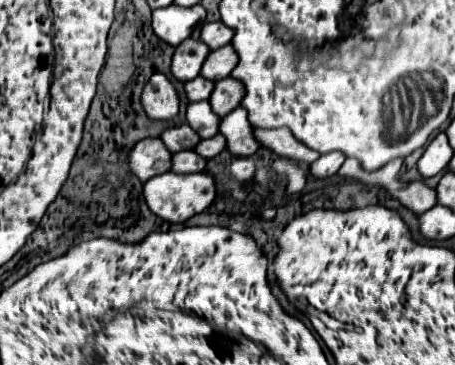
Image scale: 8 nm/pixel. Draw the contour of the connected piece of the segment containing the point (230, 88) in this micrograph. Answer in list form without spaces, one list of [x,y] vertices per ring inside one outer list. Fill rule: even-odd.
[[[221,79],[215,83],[215,89],[211,93],[211,109],[215,111],[215,115],[225,117],[227,113],[231,113],[235,107],[239,107],[239,101],[243,97],[243,87],[241,83],[237,83],[235,79]]]

